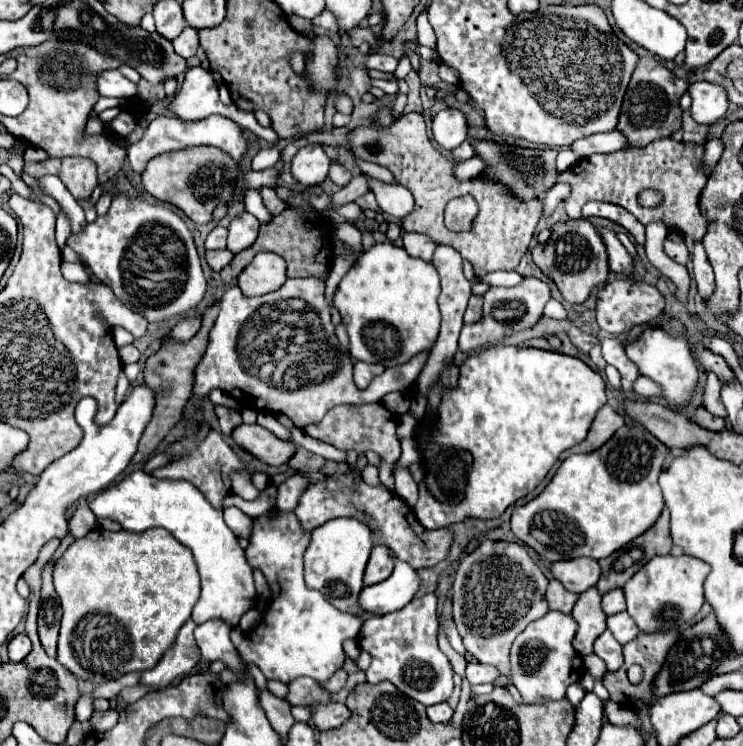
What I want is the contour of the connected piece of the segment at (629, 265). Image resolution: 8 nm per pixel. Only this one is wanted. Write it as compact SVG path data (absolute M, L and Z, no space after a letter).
M601 227L599 233L601 233L601 239L603 239L605 247L607 247L611 271L615 271L615 273L627 273L629 275L631 269L633 269L633 259L627 253L627 249L621 245L621 241L617 239L617 235L613 231Z

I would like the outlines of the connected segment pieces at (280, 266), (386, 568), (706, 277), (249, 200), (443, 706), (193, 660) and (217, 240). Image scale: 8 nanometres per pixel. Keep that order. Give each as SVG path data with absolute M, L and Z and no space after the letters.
M259 253L253 257L249 267L239 275L237 285L249 297L277 291L287 281L287 263L283 257L273 253Z
M383 545L373 547L371 559L365 569L365 585L375 585L385 581L393 573L393 557L389 555L389 549Z
M701 241L693 243L693 253L691 253L691 261L693 261L693 275L695 275L695 283L697 283L697 293L707 299L713 295L715 289L715 279L713 279L713 269L707 261L705 249Z
M249 189L245 193L245 211L249 211L251 215L255 215L261 225L271 223L271 219L273 219L273 215L265 209L265 205L261 201L261 195L257 191L253 191L253 189Z
M437 703L437 705L431 705L427 707L427 715L433 723L445 723L451 719L453 715L453 709L447 705L447 703Z
M189 619L179 629L179 633L175 637L175 643L165 651L161 661L153 669L141 673L141 683L155 685L155 687L165 687L175 677L191 673L191 669L201 661L201 651L195 643L195 637L193 637L195 627L197 627L195 621Z
M215 227L205 241L207 249L225 249L227 247L227 229L225 227Z

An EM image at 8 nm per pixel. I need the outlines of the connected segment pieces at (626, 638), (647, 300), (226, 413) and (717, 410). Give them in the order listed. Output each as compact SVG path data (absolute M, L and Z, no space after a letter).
M621 611L621 613L617 613L617 615L607 617L607 629L613 633L613 637L615 637L621 645L629 643L629 641L635 639L637 633L639 633L639 627L635 625L635 621L631 619L631 615L629 615L627 611Z
M615 279L607 283L599 293L597 293L597 323L599 327L607 333L625 333L635 325L645 325L655 321L661 313L665 311L665 297L663 293L645 281L633 281L633 279Z
M217 405L217 407L215 407L215 413L217 413L217 417L219 417L219 423L221 423L221 431L223 431L223 435L231 435L233 429L235 429L237 425L243 423L243 421L241 421L241 413L237 413L235 409L229 409L229 407L221 407L221 405Z
M709 373L707 375L707 385L705 385L705 391L703 391L703 405L707 411L711 411L713 415L717 417L727 417L727 411L721 403L721 381L717 379L715 373Z

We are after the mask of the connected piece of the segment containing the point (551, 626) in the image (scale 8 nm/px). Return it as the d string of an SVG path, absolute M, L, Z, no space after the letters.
M549 611L545 617L531 623L513 641L513 647L511 647L511 683L521 693L521 699L523 699L525 705L537 705L537 703L545 703L545 701L559 701L559 699L565 697L565 689L571 683L577 683L583 677L583 659L571 645L573 637L575 637L575 631L577 631L577 623L571 619L571 615Z

